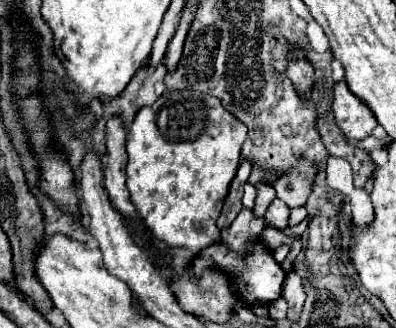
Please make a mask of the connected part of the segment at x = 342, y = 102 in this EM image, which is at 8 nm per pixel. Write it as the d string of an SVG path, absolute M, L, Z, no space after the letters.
M344 81L336 83L336 87L334 87L332 109L334 109L334 115L336 115L338 127L354 143L370 137L374 127L378 125L376 117L372 115L372 109L368 105L364 105L362 99L352 95Z

